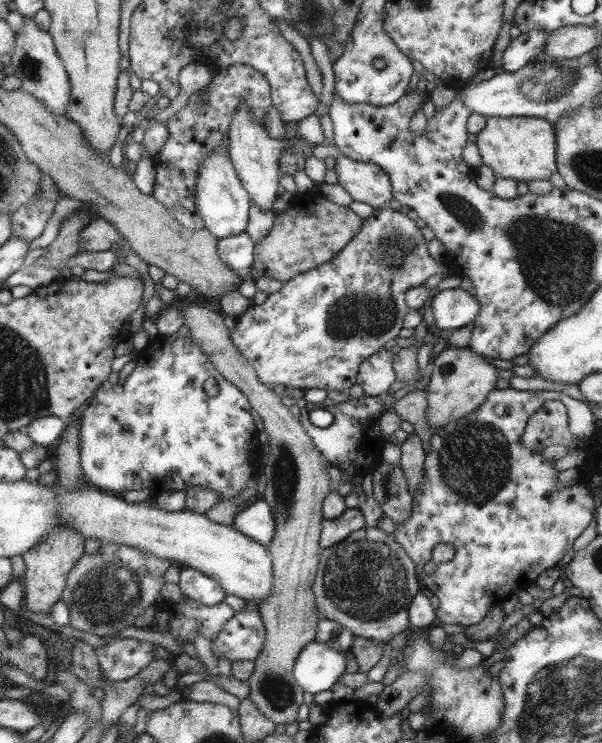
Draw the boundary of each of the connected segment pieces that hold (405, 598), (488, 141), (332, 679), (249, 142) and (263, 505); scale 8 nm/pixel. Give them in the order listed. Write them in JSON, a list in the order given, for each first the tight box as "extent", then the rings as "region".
[{"extent":[313,528,421,644],"region":[[[379,528],[355,530],[353,534],[347,534],[345,540],[323,550],[313,584],[319,618],[339,622],[355,636],[383,644],[399,632],[409,632],[407,610],[419,590],[421,584],[415,576],[413,560],[401,550],[393,536]]]},{"extent":[475,118,557,182],"region":[[[487,118],[485,128],[475,138],[483,166],[489,166],[497,178],[531,182],[549,180],[557,172],[555,130],[541,118]]]},{"extent":[293,642,351,694],"region":[[[309,642],[301,654],[297,656],[293,678],[303,688],[303,692],[317,694],[323,690],[331,690],[331,686],[345,676],[345,666],[349,662],[351,652],[335,650],[321,642]]]},{"extent":[227,104,285,210],"region":[[[237,104],[235,106],[235,112],[233,112],[233,118],[229,122],[229,134],[227,134],[227,140],[229,140],[229,150],[227,154],[231,156],[231,164],[237,172],[237,178],[241,180],[241,186],[247,190],[249,198],[253,204],[257,204],[261,210],[271,210],[271,204],[275,202],[275,198],[279,198],[275,194],[277,186],[279,186],[279,178],[281,178],[281,172],[279,172],[279,158],[285,150],[285,144],[281,140],[273,140],[267,136],[265,128],[259,126],[253,118],[251,118],[251,108],[247,104]]]},{"extent":[233,500,275,550],"region":[[[253,500],[237,512],[233,528],[259,542],[267,550],[275,536],[275,518],[265,500]]]}]

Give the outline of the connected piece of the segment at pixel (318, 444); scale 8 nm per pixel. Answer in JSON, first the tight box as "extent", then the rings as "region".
{"extent":[299,396,387,478],"region":[[[363,396],[359,400],[347,400],[343,404],[335,404],[327,410],[333,414],[333,422],[327,428],[315,428],[307,420],[307,414],[309,414],[307,406],[301,408],[299,422],[301,422],[305,434],[311,438],[313,448],[317,450],[317,454],[323,458],[323,462],[327,466],[335,468],[339,474],[363,478],[363,474],[369,468],[373,468],[381,462],[381,450],[387,444],[387,440],[383,438],[381,428],[379,428],[379,420],[385,412],[385,404],[381,402],[381,398]]]}

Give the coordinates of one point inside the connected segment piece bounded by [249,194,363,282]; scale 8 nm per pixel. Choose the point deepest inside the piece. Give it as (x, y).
(300, 240)

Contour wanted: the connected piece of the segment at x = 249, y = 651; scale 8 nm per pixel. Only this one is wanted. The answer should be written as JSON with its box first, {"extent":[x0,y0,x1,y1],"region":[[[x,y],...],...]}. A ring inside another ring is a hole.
{"extent":[211,602,265,662],"region":[[[247,602],[243,610],[235,612],[229,622],[225,622],[223,630],[211,640],[213,656],[235,660],[255,662],[261,646],[265,642],[265,626],[255,602]]]}

